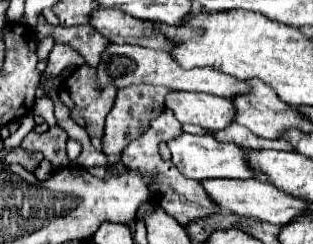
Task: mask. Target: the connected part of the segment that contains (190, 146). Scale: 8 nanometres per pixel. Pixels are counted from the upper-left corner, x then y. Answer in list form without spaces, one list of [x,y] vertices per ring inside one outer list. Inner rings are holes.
[[[182,134],[180,138],[174,138],[168,142],[168,148],[172,152],[172,164],[180,170],[182,176],[192,180],[204,180],[204,178],[252,178],[256,176],[244,162],[244,148],[230,144],[230,142],[218,142],[212,136],[194,136],[194,134]]]

